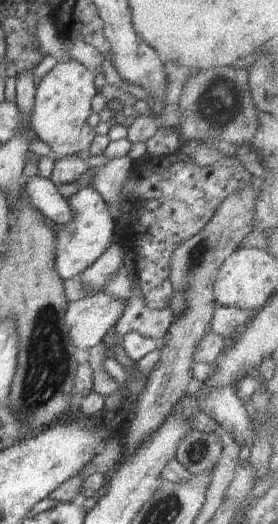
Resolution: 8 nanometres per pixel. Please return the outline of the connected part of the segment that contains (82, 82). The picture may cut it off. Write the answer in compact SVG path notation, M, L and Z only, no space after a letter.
M77 59L67 60L67 62L58 60L36 88L35 108L31 116L32 129L57 156L79 155L89 150L95 138L95 129L87 123L87 118L92 112L91 100L98 93L94 75L93 71Z

